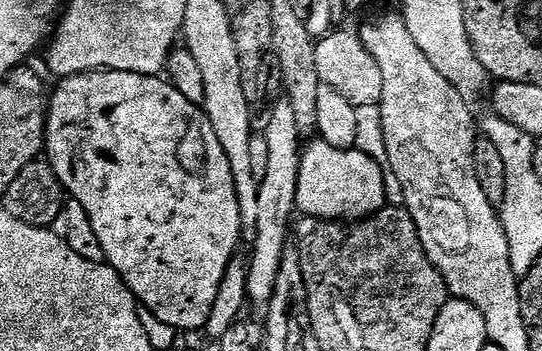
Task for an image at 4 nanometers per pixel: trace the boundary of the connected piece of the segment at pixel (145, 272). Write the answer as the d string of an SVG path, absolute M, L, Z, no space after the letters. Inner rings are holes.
M92 70L89 74L73 74L70 78L61 79L57 85L48 98L45 161L56 172L63 191L69 197L80 200L84 212L88 212L88 220L92 220L96 240L100 240L100 248L104 248L106 262L122 277L139 303L175 331L201 331L212 312L212 300L216 300L220 280L224 280L228 264L239 253L238 241L243 241L244 238L240 206L236 200L236 188L232 184L232 170L228 168L228 156L224 156L224 148L220 148L220 140L216 140L216 132L212 132L212 124L205 109L190 102L165 77L152 74Z

